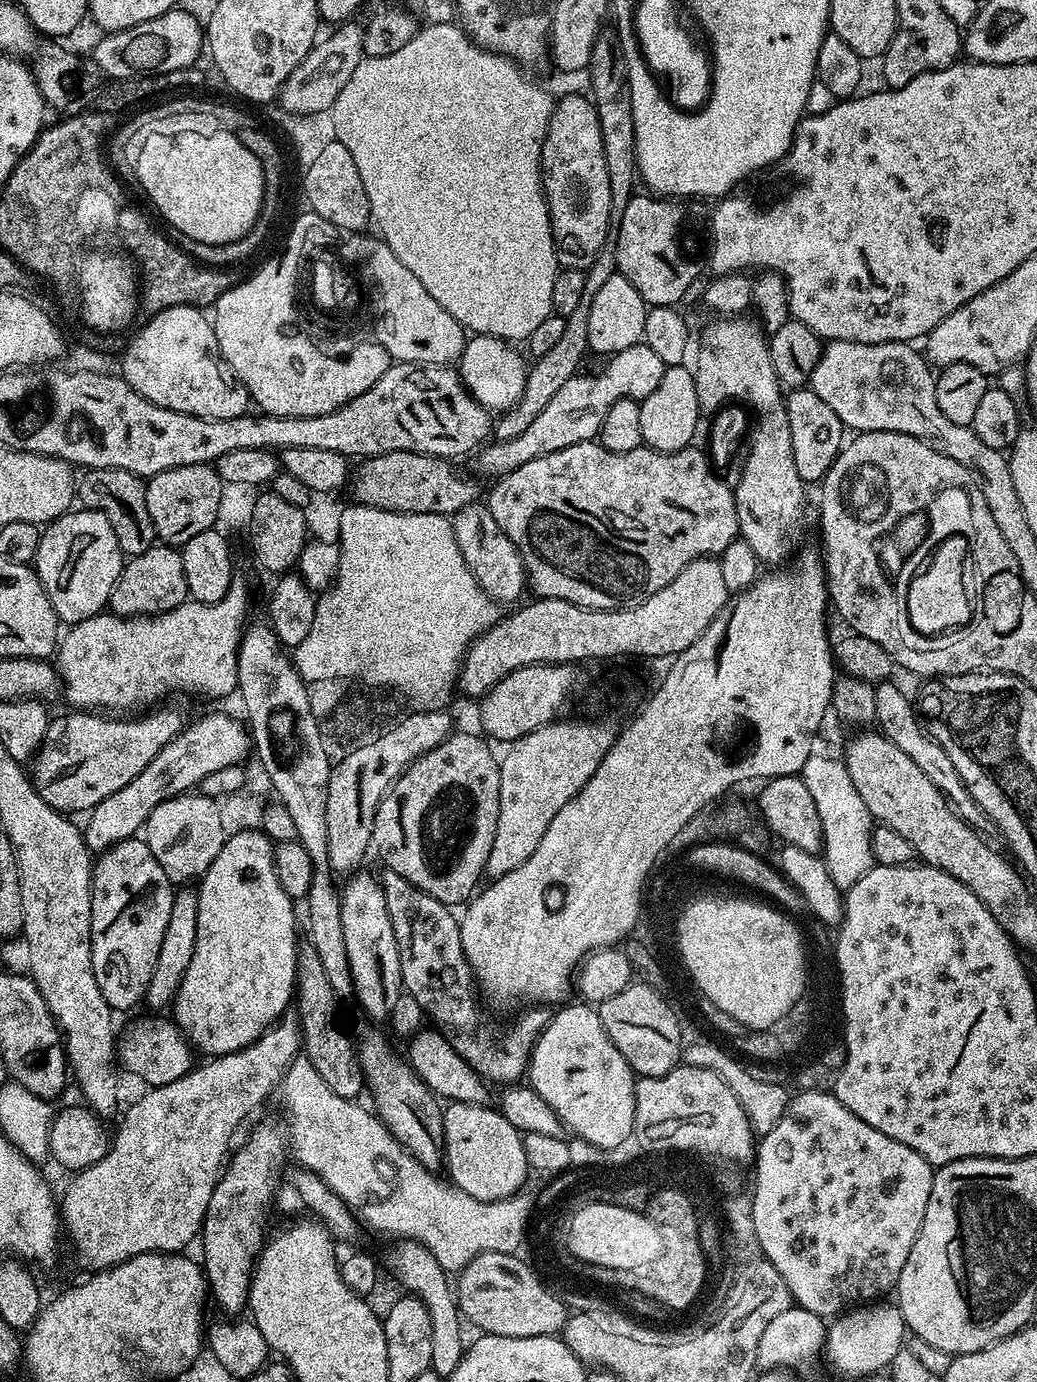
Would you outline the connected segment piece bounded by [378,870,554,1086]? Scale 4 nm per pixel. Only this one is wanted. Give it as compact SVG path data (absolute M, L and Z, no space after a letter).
M387 870L381 873L378 879L386 894L390 922L394 922L394 938L398 938L403 991L422 1006L425 1017L485 1081L499 1086L523 1081L528 1063L532 1061L534 1046L553 1018L553 1009L548 1006L525 1007L508 1029L496 1024L480 1024L484 1020L480 1013L482 1000L478 995L476 977L472 975L472 967L462 948L457 913L452 913L455 911L449 905L438 902L438 898L430 898L430 894L406 882L406 878Z

